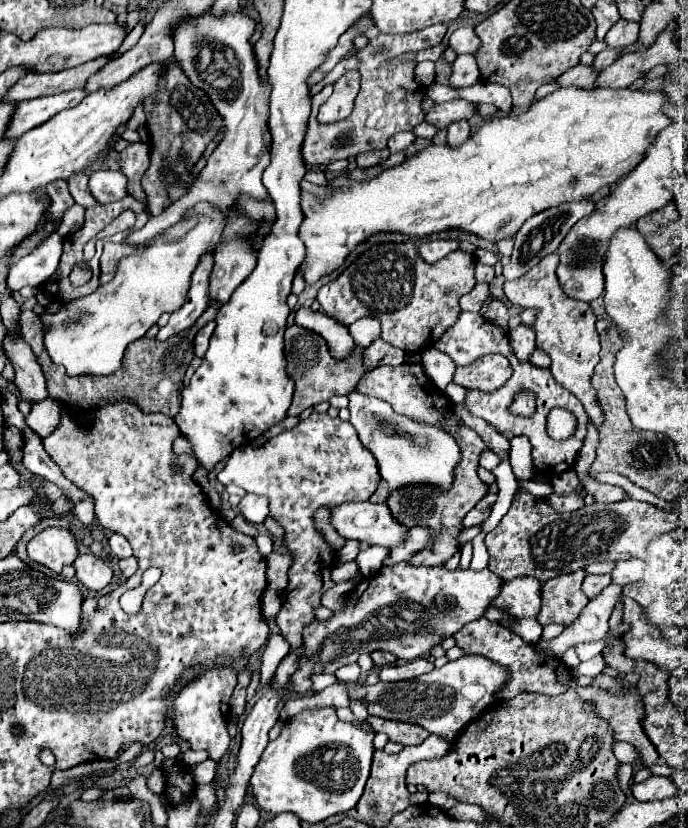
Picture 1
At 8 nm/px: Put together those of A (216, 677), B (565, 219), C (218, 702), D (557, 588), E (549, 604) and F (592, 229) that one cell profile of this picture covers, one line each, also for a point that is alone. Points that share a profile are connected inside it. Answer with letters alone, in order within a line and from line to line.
A C
B
D E
F

